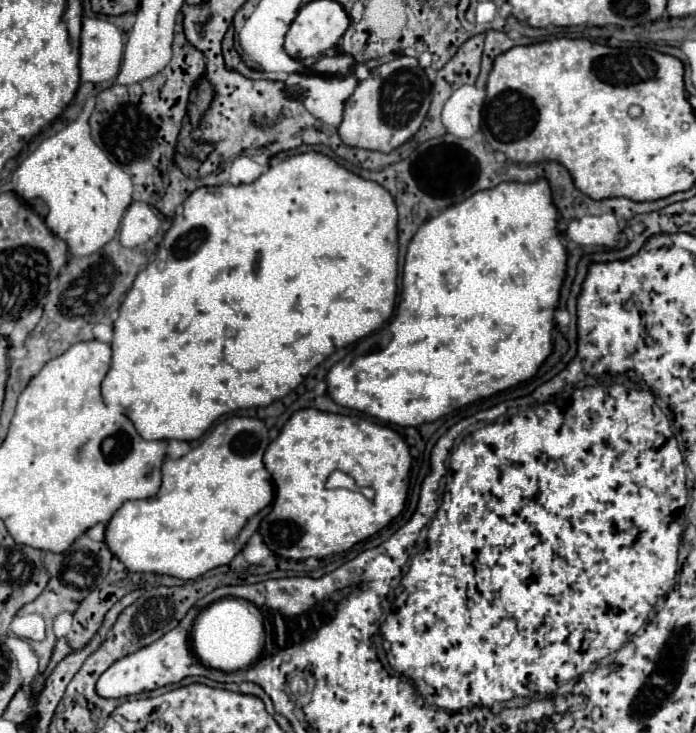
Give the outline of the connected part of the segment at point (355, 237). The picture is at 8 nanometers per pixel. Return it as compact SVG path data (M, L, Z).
M306 152L286 158L280 164L270 166L252 184L198 188L182 204L182 212L176 214L170 230L158 246L154 260L136 276L130 292L126 294L126 300L120 306L120 316L114 322L112 364L106 378L102 380L102 398L106 404L120 404L144 440L198 440L220 416L240 408L268 406L274 400L284 398L334 350L380 330L395 311L398 294L396 258L396 204L392 202L388 190L376 186L376 182L368 182L348 172L324 154Z

